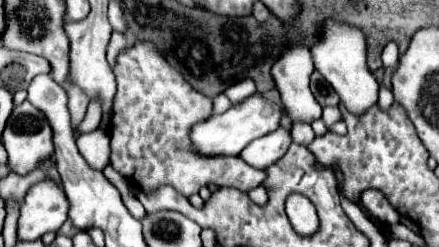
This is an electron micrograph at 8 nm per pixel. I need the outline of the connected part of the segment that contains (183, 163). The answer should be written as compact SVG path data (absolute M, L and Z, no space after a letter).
M136 42L128 50L124 50L114 66L116 74L116 96L114 96L114 112L112 112L112 126L110 126L110 164L114 170L118 170L122 176L126 176L132 184L136 184L140 190L154 192L160 186L174 186L182 196L192 196L198 194L202 186L208 186L210 182L220 184L220 186L232 186L242 192L248 192L250 188L256 188L262 184L266 178L264 170L256 170L242 162L236 156L226 156L226 158L202 158L190 150L190 140L188 140L188 130L194 122L206 120L212 112L212 100L206 98L204 94L196 92L184 78L178 74L168 62L150 46L148 42Z

